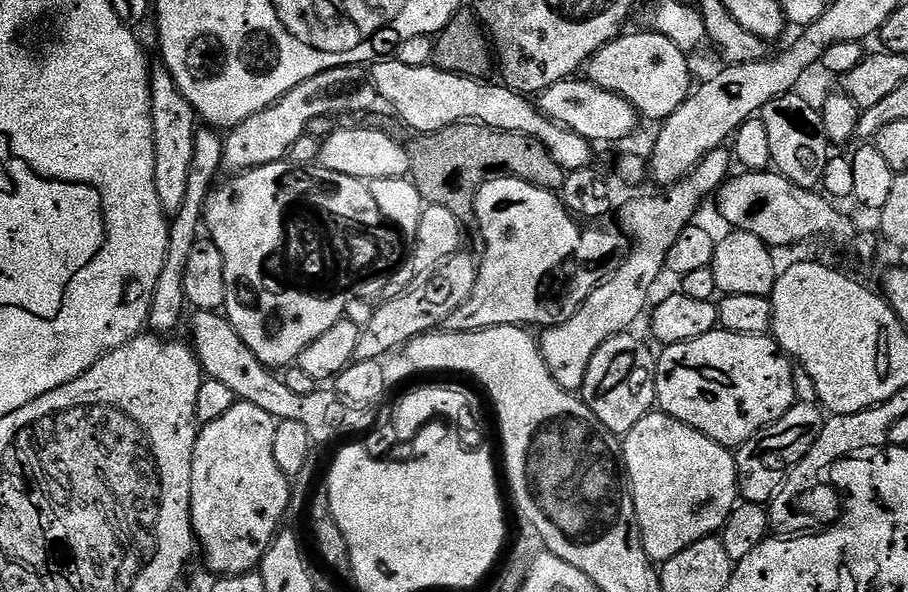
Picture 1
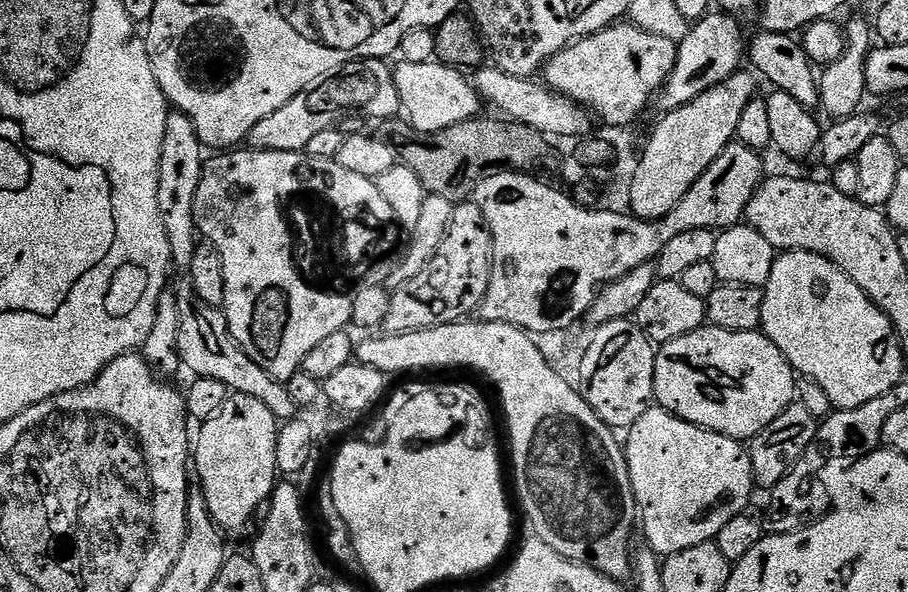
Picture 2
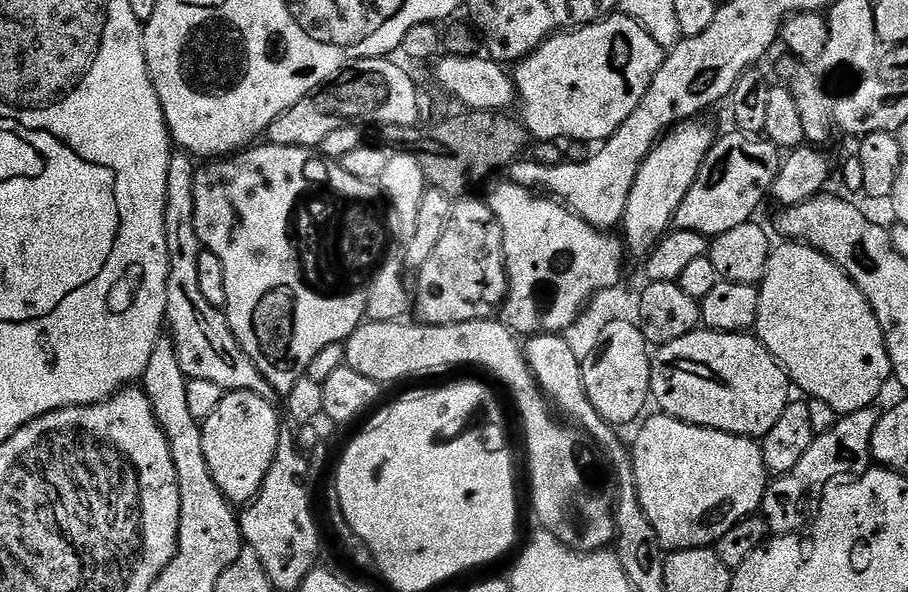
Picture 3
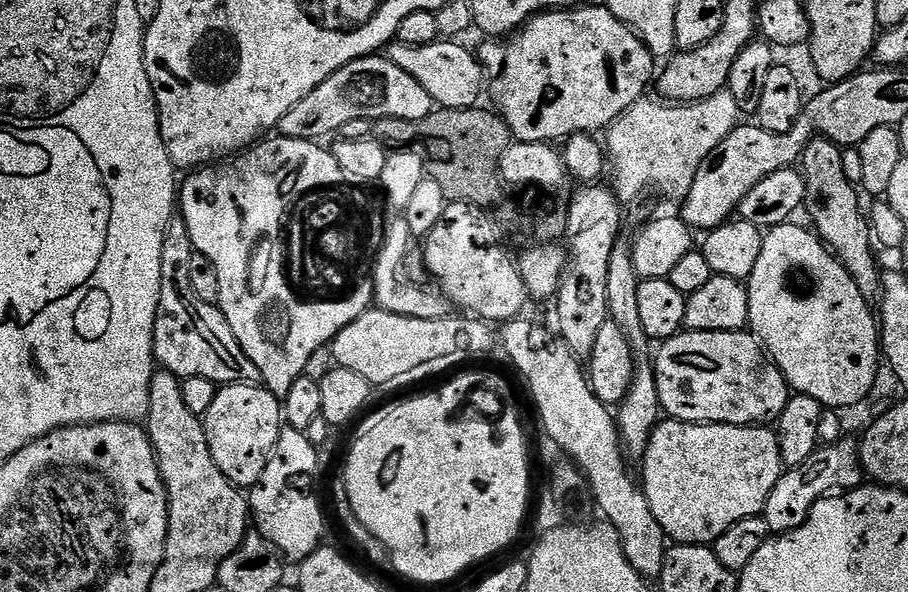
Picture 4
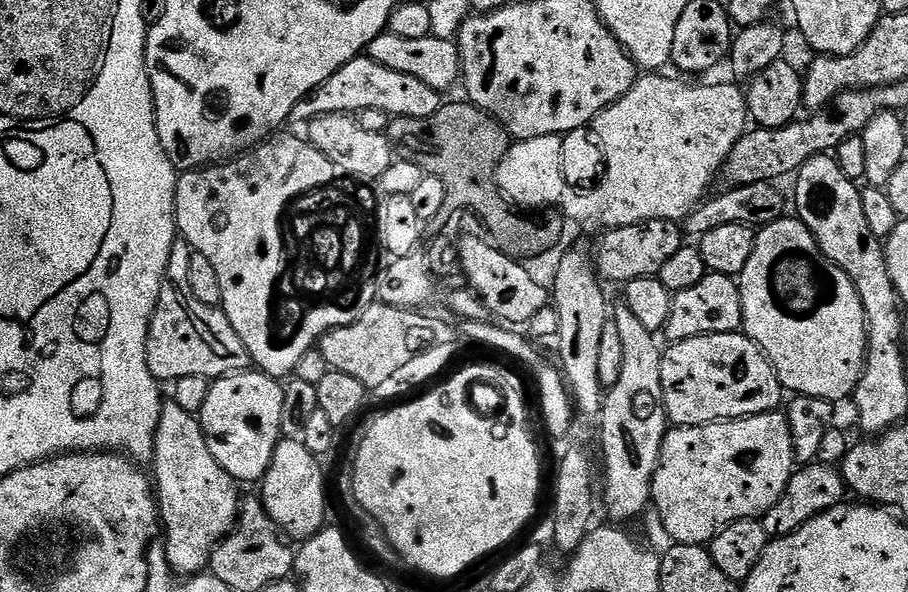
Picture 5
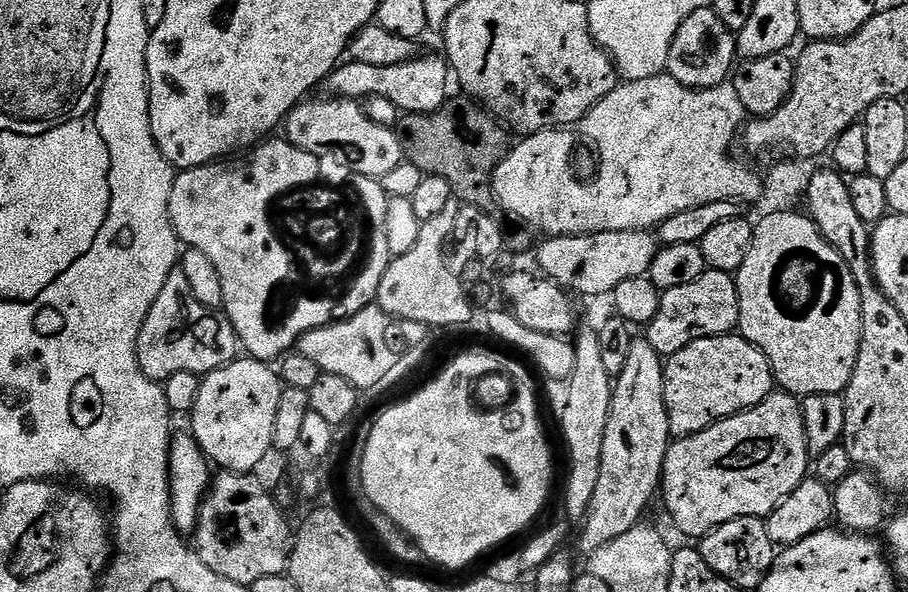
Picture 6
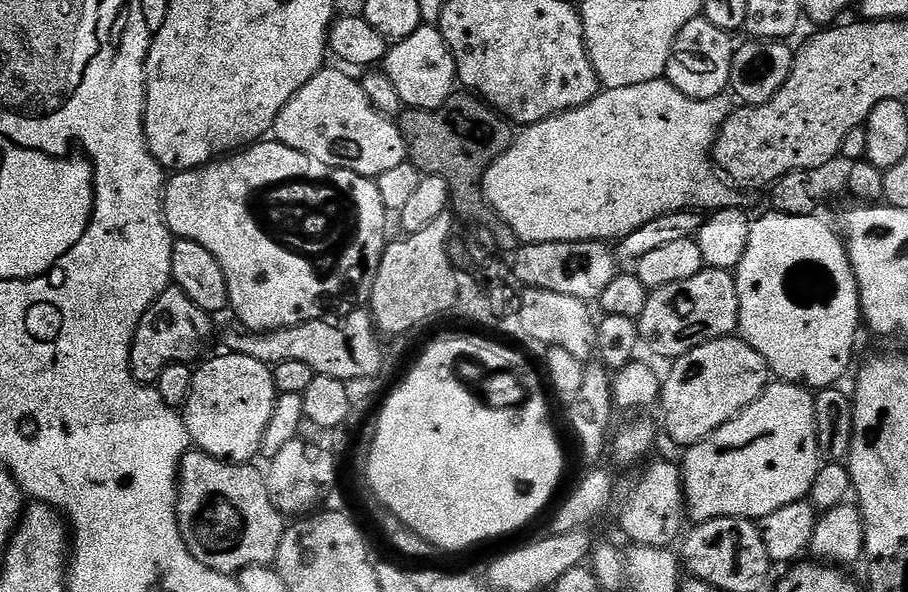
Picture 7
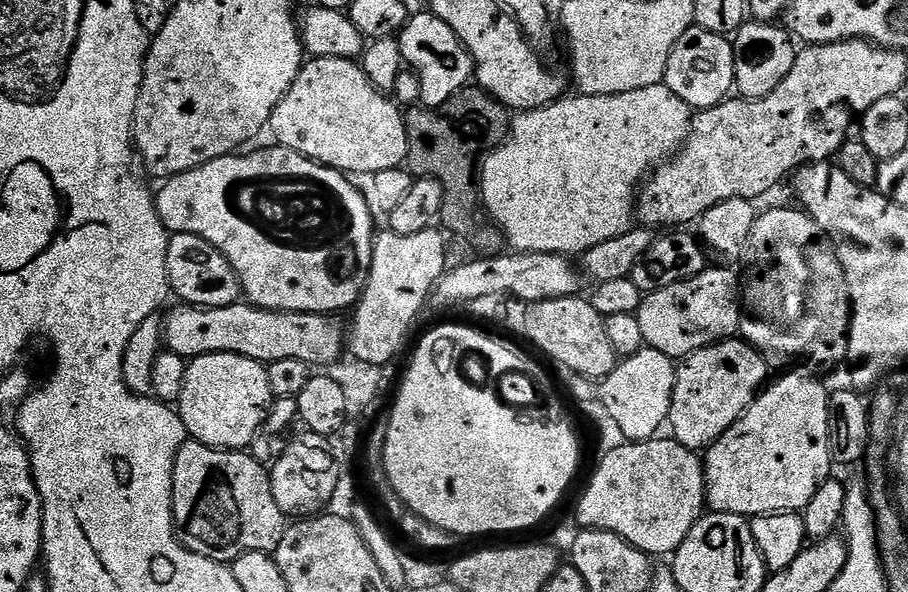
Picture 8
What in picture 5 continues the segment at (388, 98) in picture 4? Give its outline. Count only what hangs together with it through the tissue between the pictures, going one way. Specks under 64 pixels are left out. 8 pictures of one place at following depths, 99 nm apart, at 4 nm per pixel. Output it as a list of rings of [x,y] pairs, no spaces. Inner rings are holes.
[[[357,58],[346,62],[322,86],[318,86],[312,95],[307,96],[298,106],[294,106],[291,119],[307,122],[318,116],[330,114],[355,114],[362,110],[382,110],[388,117],[409,116],[410,118],[426,118],[440,109],[441,93],[436,92],[426,82],[418,82],[418,78],[410,78],[406,74],[398,74],[398,70],[386,70],[386,66],[378,66],[378,62],[367,58]]]

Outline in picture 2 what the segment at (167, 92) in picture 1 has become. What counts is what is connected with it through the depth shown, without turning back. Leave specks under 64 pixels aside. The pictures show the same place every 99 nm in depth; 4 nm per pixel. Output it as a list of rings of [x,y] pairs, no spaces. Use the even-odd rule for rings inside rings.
[[[169,111],[166,134],[160,147],[158,210],[162,213],[162,226],[166,226],[166,238],[170,238],[172,264],[184,270],[191,269],[192,255],[198,243],[194,222],[194,194],[198,194],[198,182],[202,178],[205,163],[206,152],[194,130],[194,122],[190,122],[184,112]]]

